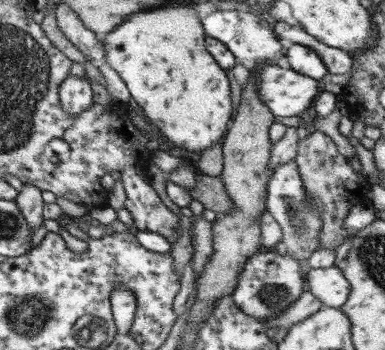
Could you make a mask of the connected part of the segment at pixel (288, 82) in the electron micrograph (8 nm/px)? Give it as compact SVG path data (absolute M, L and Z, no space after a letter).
M255 66L261 99L275 116L298 116L307 112L322 92L320 79L281 66Z

